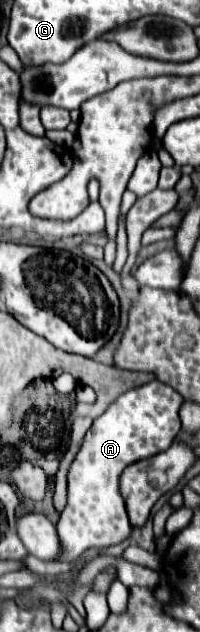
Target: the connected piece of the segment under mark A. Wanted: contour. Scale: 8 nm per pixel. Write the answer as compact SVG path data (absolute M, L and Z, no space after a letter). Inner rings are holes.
M147 383L147 385L129 389L123 395L119 395L107 407L107 411L93 421L93 425L85 433L83 445L81 445L79 453L75 455L75 459L69 467L69 473L67 473L67 489L69 489L67 507L55 525L57 535L61 535L61 549L65 549L65 557L61 557L59 563L73 561L89 547L107 547L107 545L121 543L123 539L129 537L131 523L129 523L129 517L125 511L125 501L119 493L119 475L123 473L123 469L127 465L147 459L147 457L153 457L153 455L169 449L173 439L181 431L181 421L179 421L181 405L183 405L183 397L175 389L171 389L163 383Z

